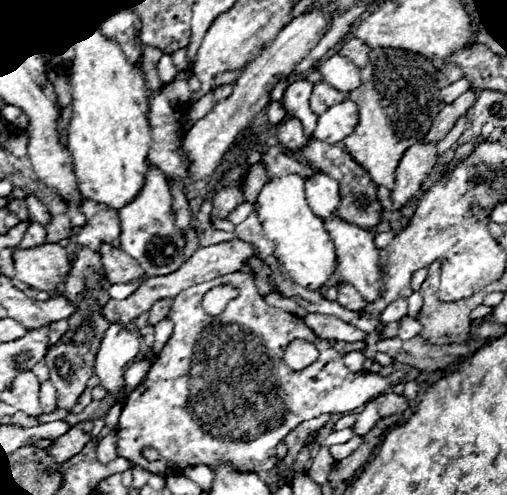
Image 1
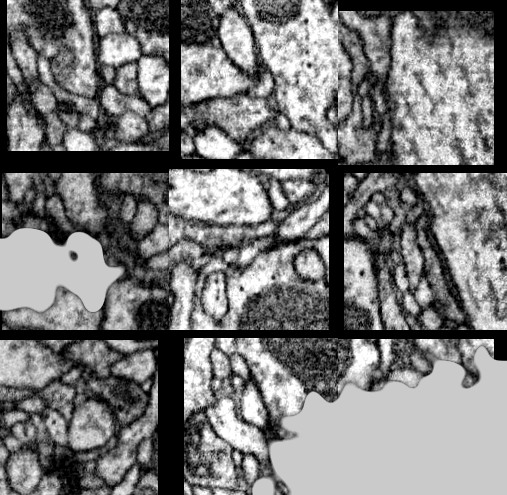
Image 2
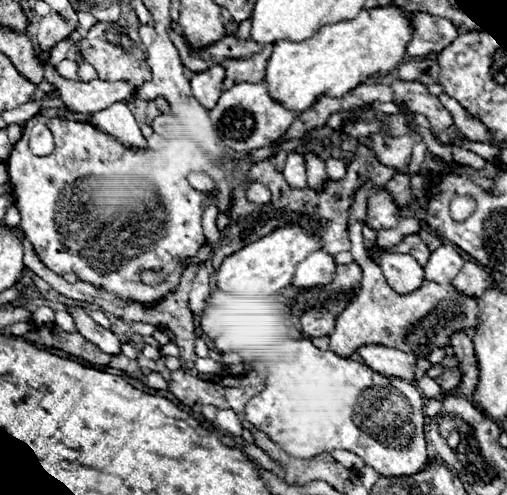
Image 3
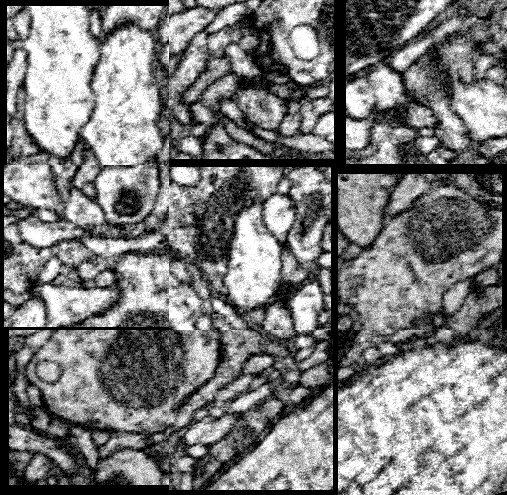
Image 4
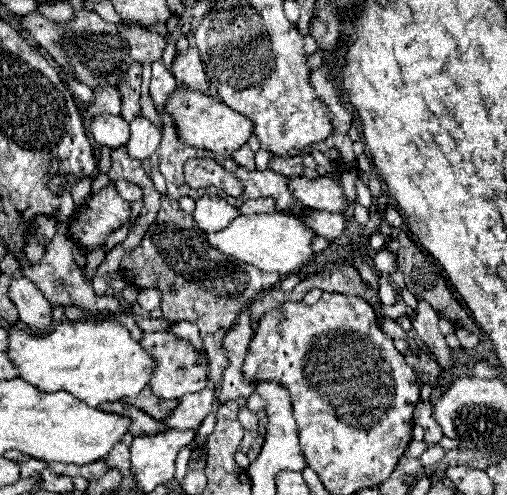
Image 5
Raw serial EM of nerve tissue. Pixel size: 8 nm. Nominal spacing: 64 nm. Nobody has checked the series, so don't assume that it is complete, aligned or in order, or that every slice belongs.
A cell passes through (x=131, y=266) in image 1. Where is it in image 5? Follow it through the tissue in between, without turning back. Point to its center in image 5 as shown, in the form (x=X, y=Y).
(x=194, y=409)

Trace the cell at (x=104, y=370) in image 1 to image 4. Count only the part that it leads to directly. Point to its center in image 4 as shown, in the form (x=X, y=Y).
(x=28, y=321)

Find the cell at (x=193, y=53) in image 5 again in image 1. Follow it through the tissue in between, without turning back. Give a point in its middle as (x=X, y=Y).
(x=419, y=160)

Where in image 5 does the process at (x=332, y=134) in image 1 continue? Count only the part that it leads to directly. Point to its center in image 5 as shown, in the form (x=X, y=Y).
(x=146, y=136)

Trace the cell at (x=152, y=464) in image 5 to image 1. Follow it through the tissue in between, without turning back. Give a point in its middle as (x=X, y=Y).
(x=44, y=267)

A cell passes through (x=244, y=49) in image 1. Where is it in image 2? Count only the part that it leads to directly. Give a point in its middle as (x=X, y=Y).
(x=25, y=136)

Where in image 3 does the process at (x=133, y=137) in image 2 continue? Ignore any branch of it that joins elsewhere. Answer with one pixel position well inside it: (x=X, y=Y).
(x=382, y=213)

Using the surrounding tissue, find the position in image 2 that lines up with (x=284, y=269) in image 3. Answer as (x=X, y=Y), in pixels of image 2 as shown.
(x=221, y=180)

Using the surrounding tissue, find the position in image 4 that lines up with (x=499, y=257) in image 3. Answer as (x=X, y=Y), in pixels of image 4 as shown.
(x=378, y=41)

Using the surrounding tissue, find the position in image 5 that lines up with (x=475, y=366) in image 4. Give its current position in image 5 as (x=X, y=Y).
(x=386, y=41)

